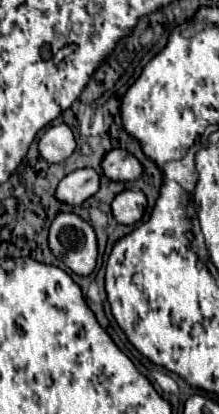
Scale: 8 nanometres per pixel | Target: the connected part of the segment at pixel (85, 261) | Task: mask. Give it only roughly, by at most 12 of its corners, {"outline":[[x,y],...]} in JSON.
{"outline":[[60,213],[48,237],[52,253],[76,275],[96,267],[96,233]]}

